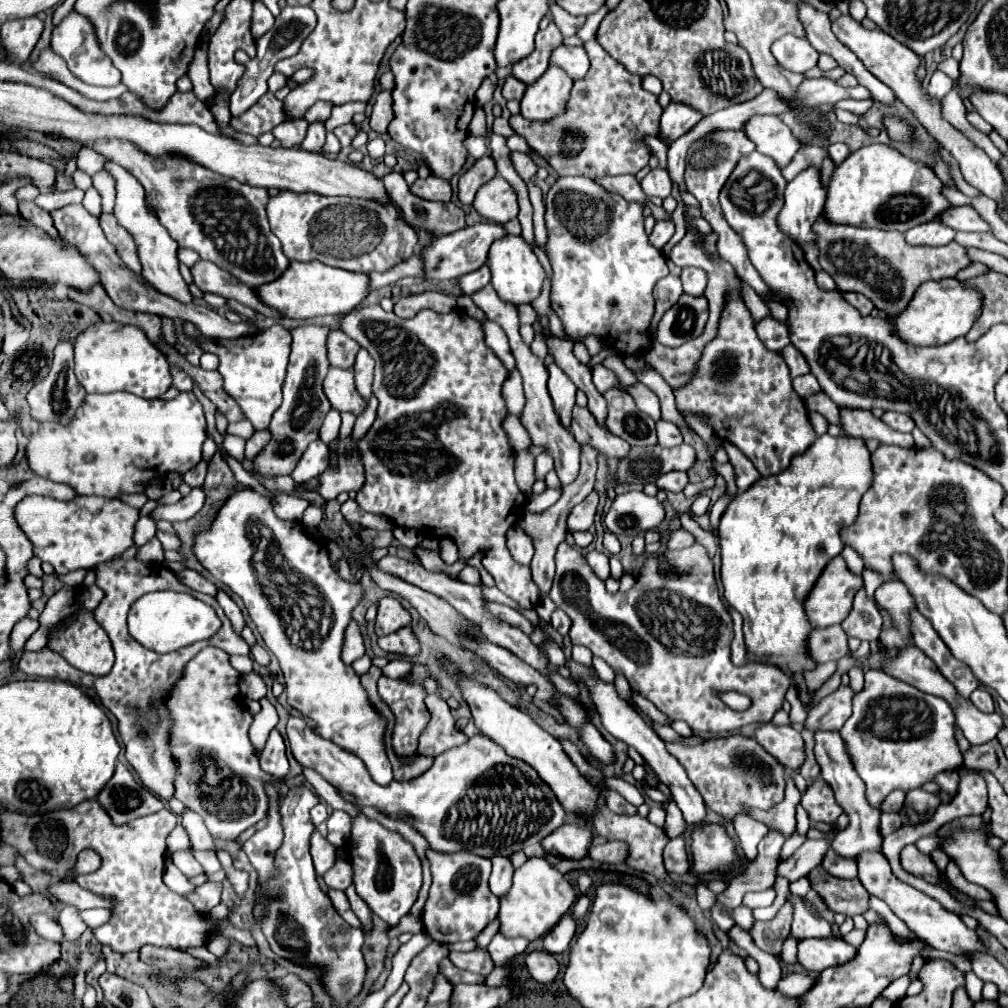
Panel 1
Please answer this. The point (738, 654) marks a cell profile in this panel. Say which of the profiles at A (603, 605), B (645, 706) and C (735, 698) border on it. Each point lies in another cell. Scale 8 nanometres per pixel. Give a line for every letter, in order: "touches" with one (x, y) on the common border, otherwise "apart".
A: touches (731, 641)
B: apart
C: apart

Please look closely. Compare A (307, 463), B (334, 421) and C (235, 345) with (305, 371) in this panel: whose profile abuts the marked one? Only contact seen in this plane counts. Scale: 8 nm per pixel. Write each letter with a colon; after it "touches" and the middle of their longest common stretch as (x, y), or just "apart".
A: touches (302, 454)
B: touches (322, 422)
C: touches (283, 379)

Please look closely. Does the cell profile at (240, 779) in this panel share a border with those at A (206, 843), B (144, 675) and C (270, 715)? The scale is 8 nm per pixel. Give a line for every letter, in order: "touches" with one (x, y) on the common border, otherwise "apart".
A: touches (203, 821)
B: touches (169, 713)
C: touches (249, 736)

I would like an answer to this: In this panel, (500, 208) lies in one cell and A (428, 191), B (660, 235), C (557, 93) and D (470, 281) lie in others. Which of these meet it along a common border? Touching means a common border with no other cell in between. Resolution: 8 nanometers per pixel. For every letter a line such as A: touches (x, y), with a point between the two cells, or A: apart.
A: apart
B: apart
C: apart
D: apart

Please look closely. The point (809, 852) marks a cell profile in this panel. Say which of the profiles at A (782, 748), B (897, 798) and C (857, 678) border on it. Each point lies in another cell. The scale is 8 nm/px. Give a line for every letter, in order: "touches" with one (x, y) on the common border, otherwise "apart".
A: apart
B: apart
C: apart

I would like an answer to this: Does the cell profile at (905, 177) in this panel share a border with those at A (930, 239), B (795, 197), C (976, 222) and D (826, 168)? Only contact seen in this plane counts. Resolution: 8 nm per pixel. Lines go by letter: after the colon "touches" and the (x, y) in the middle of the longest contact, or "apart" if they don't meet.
A: touches (922, 224)
B: touches (824, 201)
C: touches (945, 211)
D: touches (831, 177)

